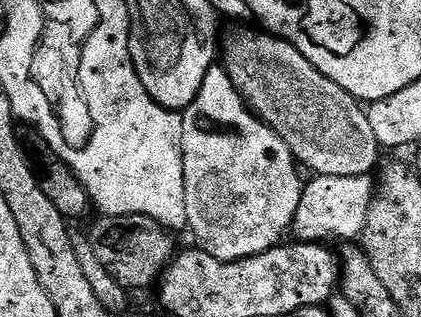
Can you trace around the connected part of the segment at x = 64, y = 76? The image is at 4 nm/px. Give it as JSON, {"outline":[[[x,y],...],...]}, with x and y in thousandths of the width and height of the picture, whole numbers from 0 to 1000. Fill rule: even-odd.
{"outline":[[[112,73],[102,126],[90,126],[83,170],[74,177],[74,240],[97,268],[97,293],[116,306],[121,341],[140,372],[140,404],[166,464],[197,464],[216,438],[221,369],[211,331],[197,303],[192,271],[192,180],[197,139],[183,129],[181,110],[159,110],[157,95],[135,73]]]}

